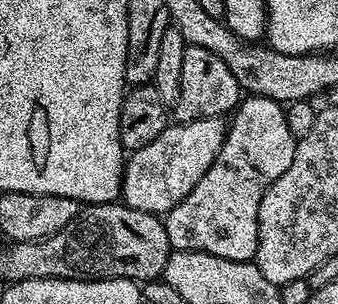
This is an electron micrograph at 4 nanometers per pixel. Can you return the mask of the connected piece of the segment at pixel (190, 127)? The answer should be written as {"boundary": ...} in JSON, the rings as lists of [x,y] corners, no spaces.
{"boundary":[[[218,116],[167,124],[152,143],[133,150],[125,158],[121,200],[136,211],[159,215],[171,213],[185,199],[188,191],[204,179],[204,171],[212,167],[212,159],[220,155],[227,128],[227,120]]]}

